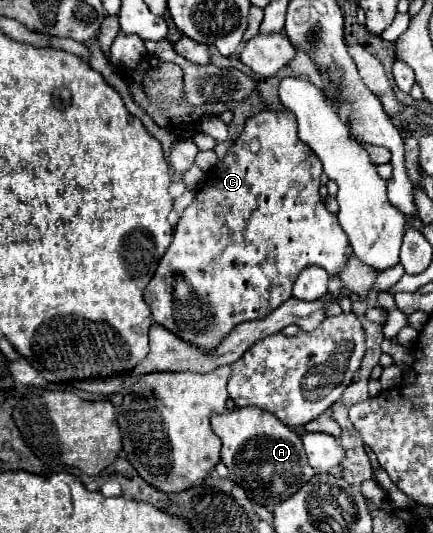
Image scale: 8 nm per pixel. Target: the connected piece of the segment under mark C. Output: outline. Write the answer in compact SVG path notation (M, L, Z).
M266 110L266 112L252 116L252 120L246 120L246 126L244 126L244 132L240 134L240 138L234 142L234 146L228 150L228 154L206 174L204 184L196 190L194 202L180 216L176 230L174 230L174 240L172 240L170 248L166 250L166 254L162 256L162 260L156 268L156 274L152 276L152 280L144 292L144 300L148 302L148 306L152 310L154 322L162 324L176 336L180 336L196 346L204 346L206 350L212 350L216 346L216 342L220 342L236 324L248 322L248 320L260 320L260 318L268 316L268 312L276 310L284 300L288 300L288 296L292 296L294 280L298 278L302 268L314 264L314 266L322 266L330 276L340 274L340 270L344 268L344 264L348 260L348 236L342 230L336 214L328 212L328 208L324 206L324 200L318 194L320 176L322 176L322 164L320 164L318 156L312 152L312 148L308 148L308 144L304 144L298 138L298 122L290 110L282 110L282 112Z

